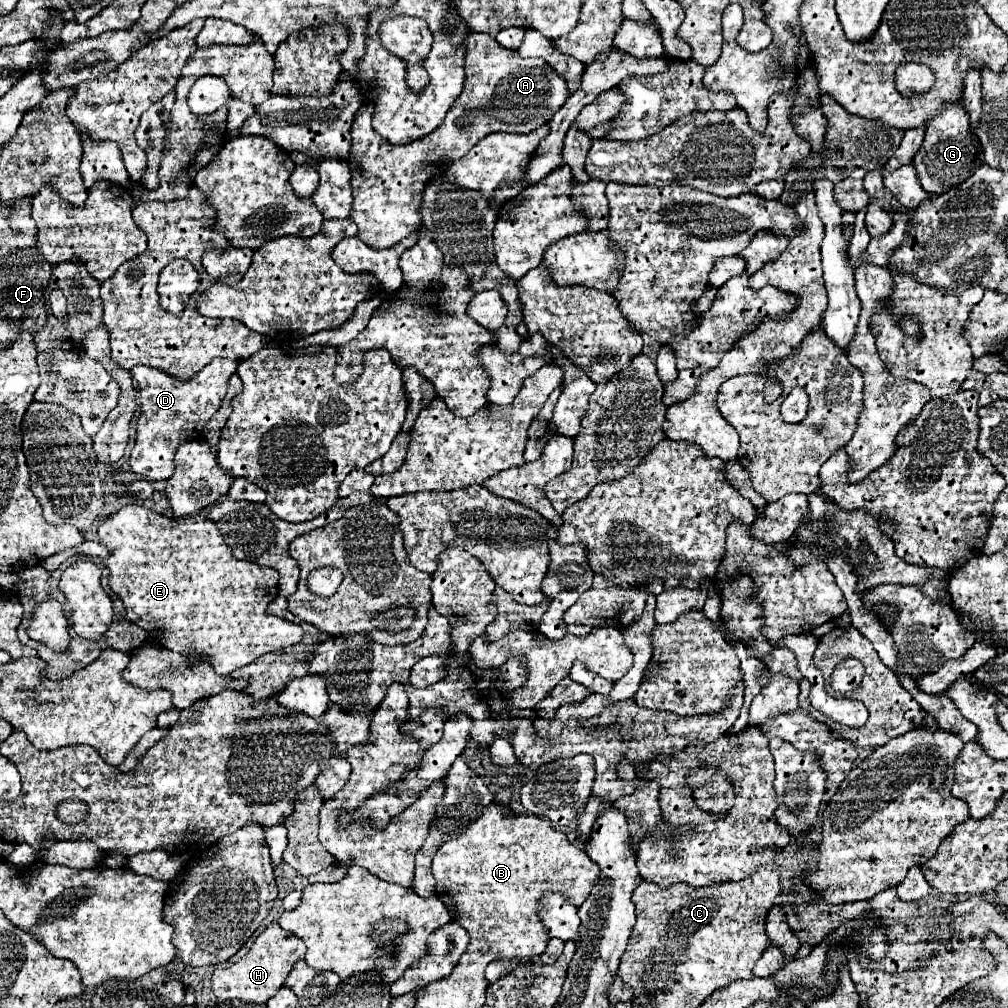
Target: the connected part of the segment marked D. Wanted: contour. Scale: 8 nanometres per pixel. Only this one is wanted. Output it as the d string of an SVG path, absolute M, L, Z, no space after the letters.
M212 360L194 378L178 380L158 368L134 366L130 374L140 388L142 412L136 422L136 442L130 454L130 468L148 480L168 480L174 472L172 458L178 444L202 438L202 430L220 408L228 380L236 368L236 360Z

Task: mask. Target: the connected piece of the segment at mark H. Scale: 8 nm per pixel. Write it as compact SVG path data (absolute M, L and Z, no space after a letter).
M270 922L262 934L254 940L250 952L246 956L242 956L240 960L236 960L234 964L226 966L226 968L216 968L212 974L212 992L216 998L220 1000L242 1000L242 1002L252 1002L252 1004L266 1004L268 998L272 998L278 988L282 988L286 976L290 974L290 970L294 968L294 964L298 960L304 960L306 956L306 948L304 942L282 930L278 922Z

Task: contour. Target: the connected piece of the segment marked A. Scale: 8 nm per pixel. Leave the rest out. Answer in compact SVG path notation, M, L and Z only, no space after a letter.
M470 32L466 38L466 64L464 64L466 80L464 90L446 114L442 126L432 132L430 136L424 136L422 140L416 140L414 144L406 146L394 146L388 140L380 139L380 136L372 130L370 118L372 118L372 106L364 104L356 120L352 124L352 150L350 150L350 170L352 170L352 220L358 226L358 238L372 248L390 248L392 244L398 244L408 234L422 228L422 218L418 214L420 202L422 202L422 190L426 183L432 179L443 176L454 160L462 158L480 138L492 134L492 132L514 132L514 134L526 134L530 130L540 128L542 124L548 124L554 116L554 112L566 102L568 88L566 82L540 58L520 58L518 52L510 52L508 48L502 48L492 36L486 34L474 34Z

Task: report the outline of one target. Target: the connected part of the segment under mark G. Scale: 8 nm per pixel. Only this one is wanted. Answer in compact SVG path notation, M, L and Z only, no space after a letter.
M944 104L942 112L926 124L926 134L920 150L914 156L914 168L918 172L918 180L928 194L942 194L956 184L962 184L978 166L978 150L974 144L974 136L970 132L970 118L966 110L958 104Z

